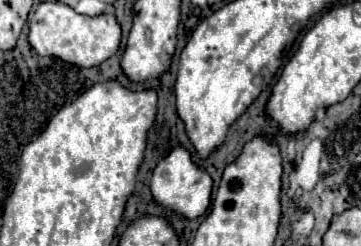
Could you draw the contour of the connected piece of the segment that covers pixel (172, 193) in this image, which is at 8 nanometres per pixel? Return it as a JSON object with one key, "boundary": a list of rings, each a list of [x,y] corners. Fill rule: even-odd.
{"boundary":[[[176,146],[166,158],[162,158],[158,162],[158,166],[154,168],[152,174],[152,182],[150,182],[150,192],[152,198],[158,206],[172,210],[176,216],[180,218],[188,218],[188,220],[196,220],[200,218],[208,206],[210,206],[210,192],[212,192],[212,178],[202,172],[190,158],[190,152],[184,150],[182,146]]]}

